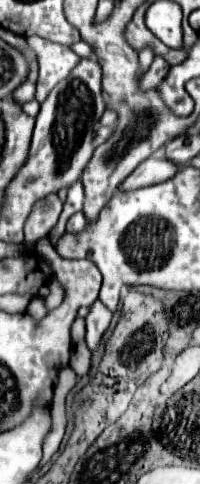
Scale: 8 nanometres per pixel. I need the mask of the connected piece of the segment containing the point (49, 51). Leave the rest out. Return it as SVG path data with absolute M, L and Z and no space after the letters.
M26 37L28 47L34 51L38 65L40 65L40 77L36 85L36 101L42 103L50 89L68 77L68 73L76 67L80 57L66 45L58 45L52 41L46 41L42 37Z

